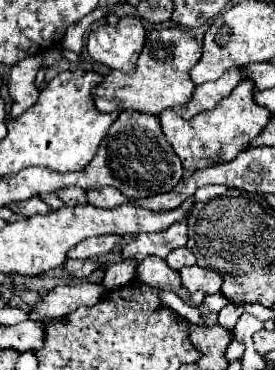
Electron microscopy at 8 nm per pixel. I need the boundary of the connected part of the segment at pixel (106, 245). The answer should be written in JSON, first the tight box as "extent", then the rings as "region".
{"extent":[67,235,121,259],"region":[[[101,235],[101,237],[89,237],[77,243],[67,251],[67,259],[91,259],[109,253],[117,243],[121,243],[117,235]]]}

